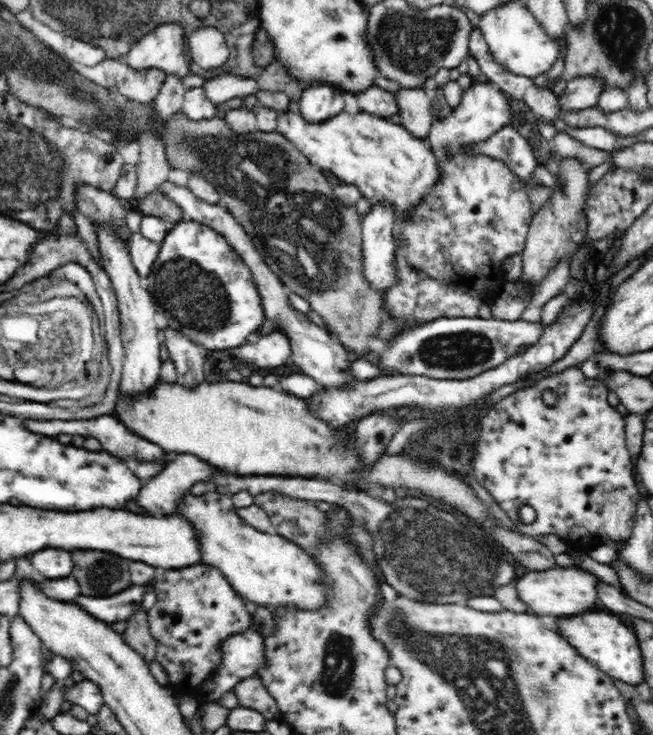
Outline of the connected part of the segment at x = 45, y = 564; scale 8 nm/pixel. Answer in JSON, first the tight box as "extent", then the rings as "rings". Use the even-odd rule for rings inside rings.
{"extent":[28,548,73,580],"rings":[[[45,548],[33,552],[28,558],[32,561],[38,578],[43,580],[67,577],[73,569],[71,553],[62,549]]]}

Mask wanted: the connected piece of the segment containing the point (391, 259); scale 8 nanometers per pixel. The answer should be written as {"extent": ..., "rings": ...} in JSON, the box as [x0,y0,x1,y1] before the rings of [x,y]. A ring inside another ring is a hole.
{"extent":[362,203,397,298],"rings":[[[376,203],[371,206],[369,213],[363,216],[362,221],[362,273],[372,283],[374,289],[380,291],[382,298],[385,292],[397,283],[395,276],[395,241],[392,237],[396,213],[392,205]]]}

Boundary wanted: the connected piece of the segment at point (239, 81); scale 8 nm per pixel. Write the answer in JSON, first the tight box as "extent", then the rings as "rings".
{"extent":[202,73,256,106],"rings":[[[222,73],[214,78],[206,80],[202,88],[206,97],[219,106],[226,100],[240,96],[242,98],[249,94],[255,94],[256,90],[256,76],[254,77],[240,77],[228,73]]]}

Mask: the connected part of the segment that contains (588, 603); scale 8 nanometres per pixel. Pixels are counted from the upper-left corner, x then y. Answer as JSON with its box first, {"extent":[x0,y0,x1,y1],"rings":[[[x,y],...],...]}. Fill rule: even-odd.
{"extent":[516,567,600,616],"rings":[[[580,567],[552,568],[548,572],[528,572],[516,582],[518,598],[538,616],[572,616],[578,612],[592,610],[596,598],[597,582],[600,578]]]}

